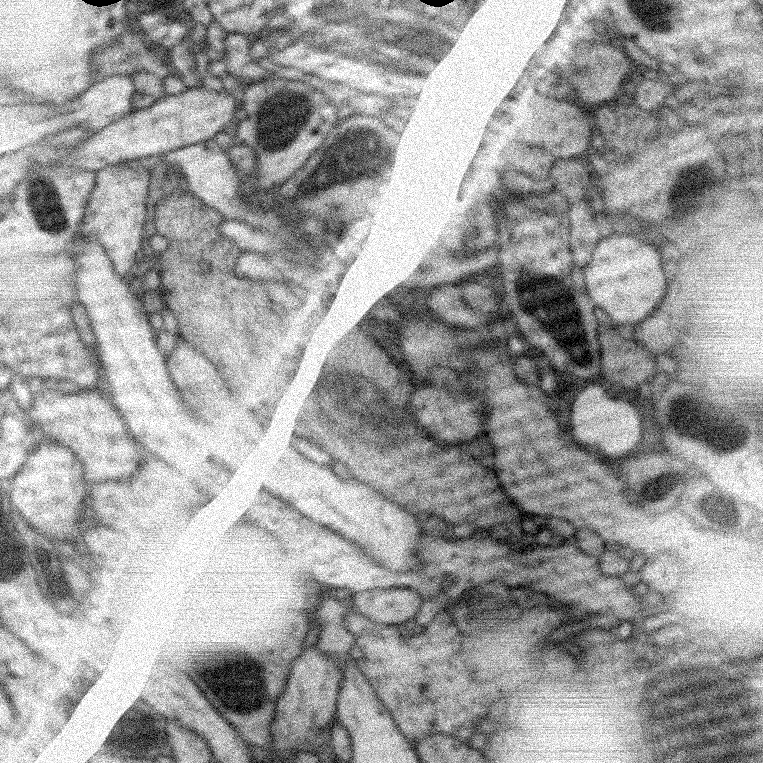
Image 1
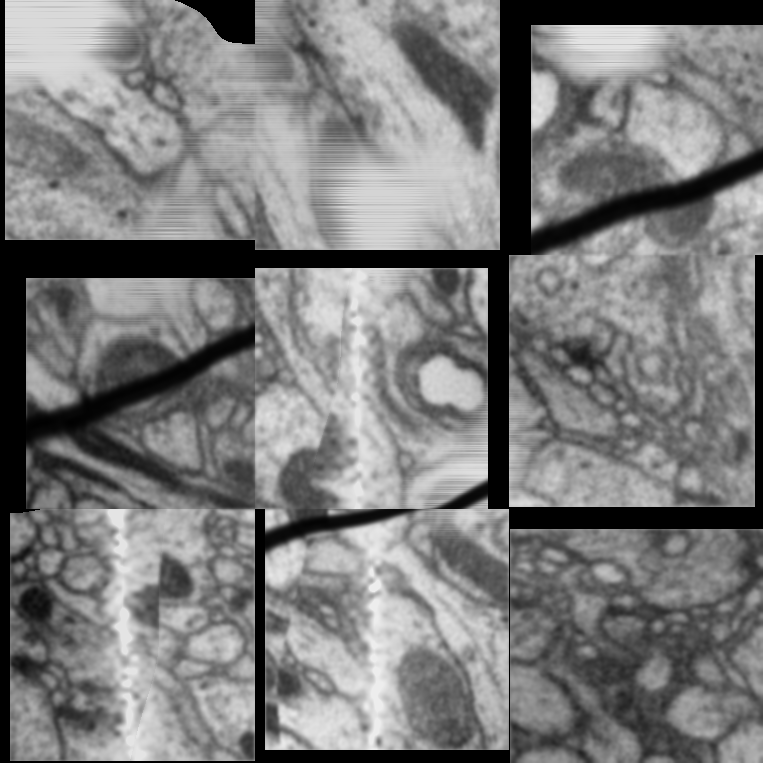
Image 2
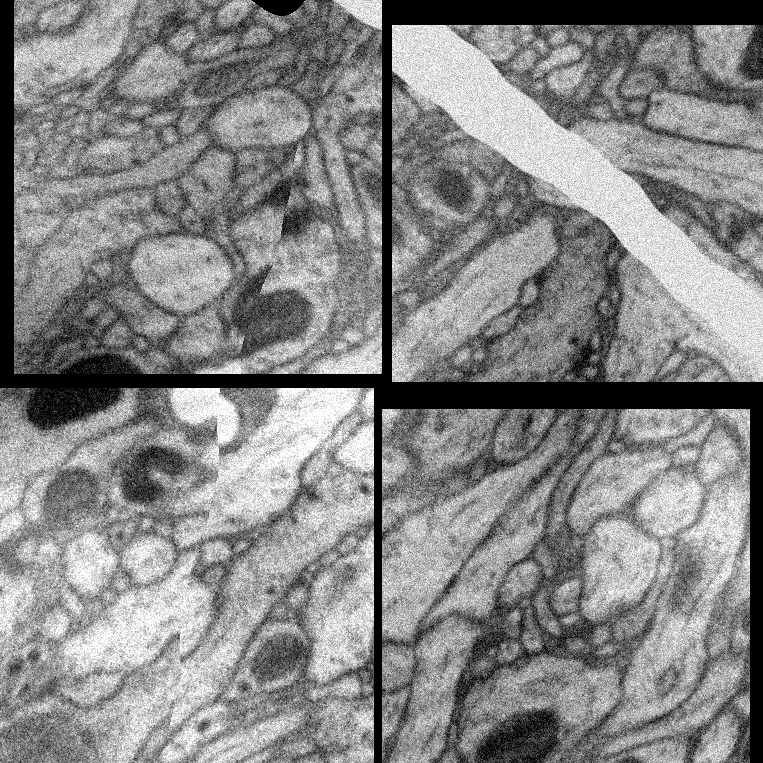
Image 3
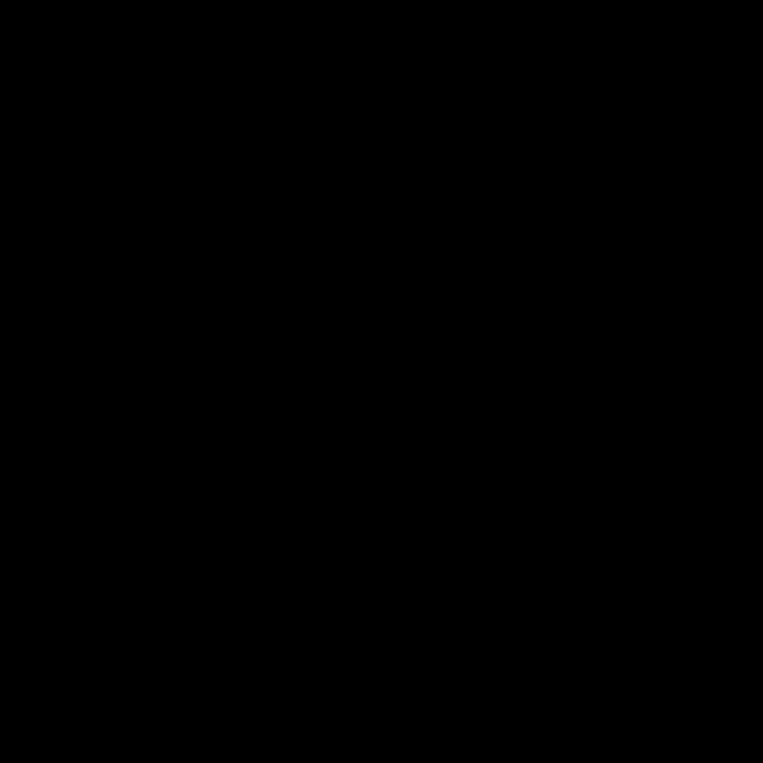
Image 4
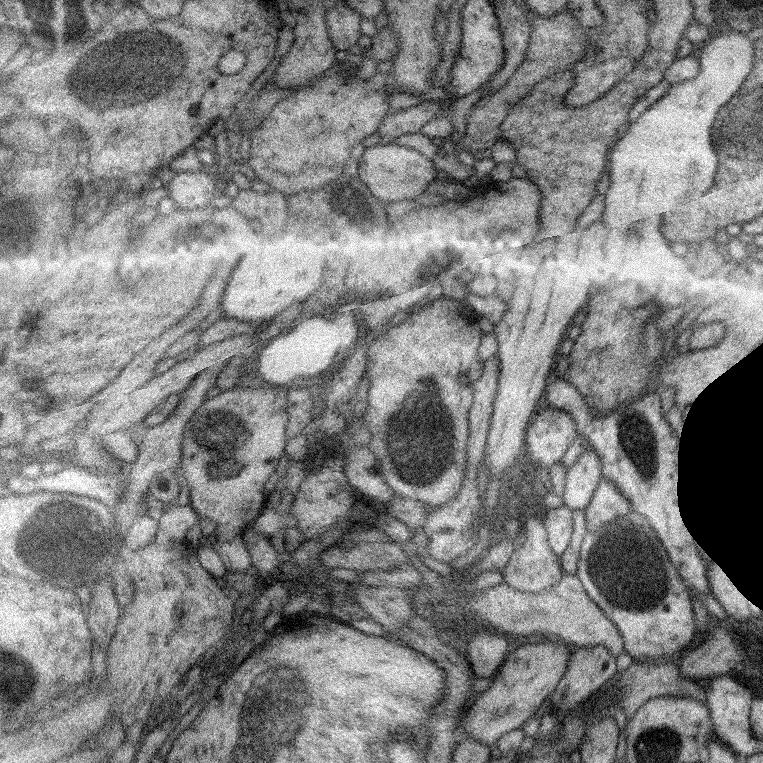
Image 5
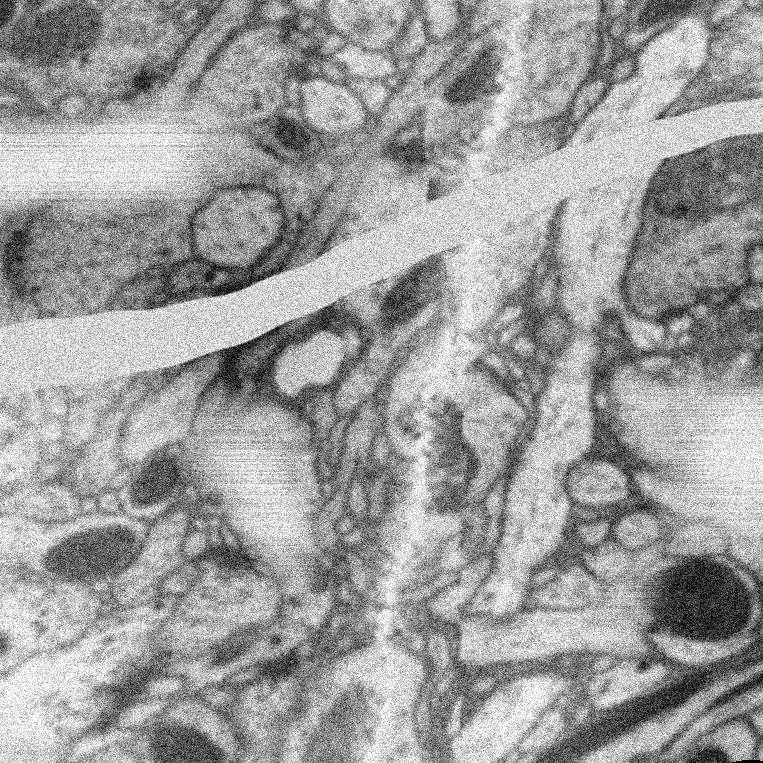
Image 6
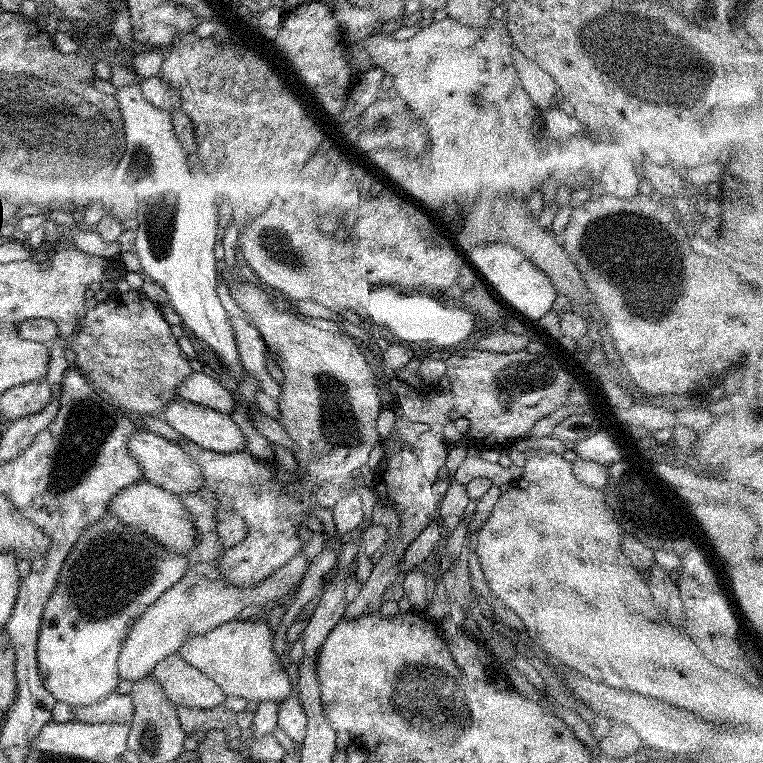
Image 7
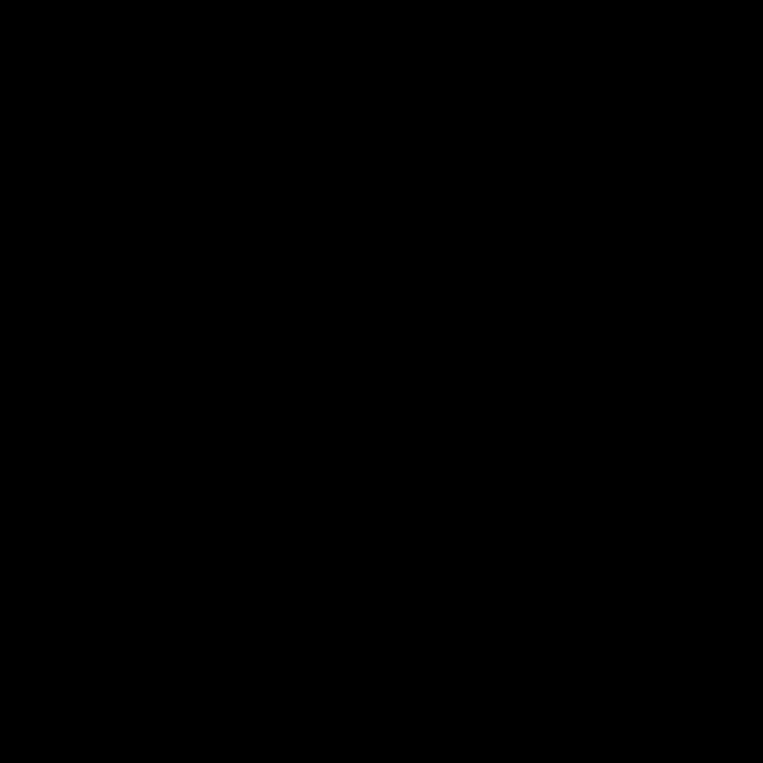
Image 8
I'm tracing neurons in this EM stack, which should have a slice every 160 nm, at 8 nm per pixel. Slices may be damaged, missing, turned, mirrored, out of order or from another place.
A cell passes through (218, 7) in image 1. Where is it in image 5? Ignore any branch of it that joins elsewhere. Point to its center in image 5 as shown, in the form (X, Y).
(482, 58)

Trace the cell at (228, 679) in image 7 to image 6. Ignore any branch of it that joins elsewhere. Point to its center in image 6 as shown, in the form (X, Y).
(511, 711)

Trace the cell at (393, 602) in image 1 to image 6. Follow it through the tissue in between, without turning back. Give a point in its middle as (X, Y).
(598, 628)

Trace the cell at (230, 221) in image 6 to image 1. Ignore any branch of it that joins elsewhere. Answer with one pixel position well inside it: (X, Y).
(626, 279)

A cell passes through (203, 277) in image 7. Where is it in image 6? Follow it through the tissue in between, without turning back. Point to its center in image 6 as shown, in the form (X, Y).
(602, 214)

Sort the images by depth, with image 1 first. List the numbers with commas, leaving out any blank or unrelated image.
1, 3, 2, 6, 5, 7

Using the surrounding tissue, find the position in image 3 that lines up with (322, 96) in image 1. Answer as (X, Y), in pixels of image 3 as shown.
(396, 166)

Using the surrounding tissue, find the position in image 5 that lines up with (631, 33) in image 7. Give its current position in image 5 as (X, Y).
(150, 46)

